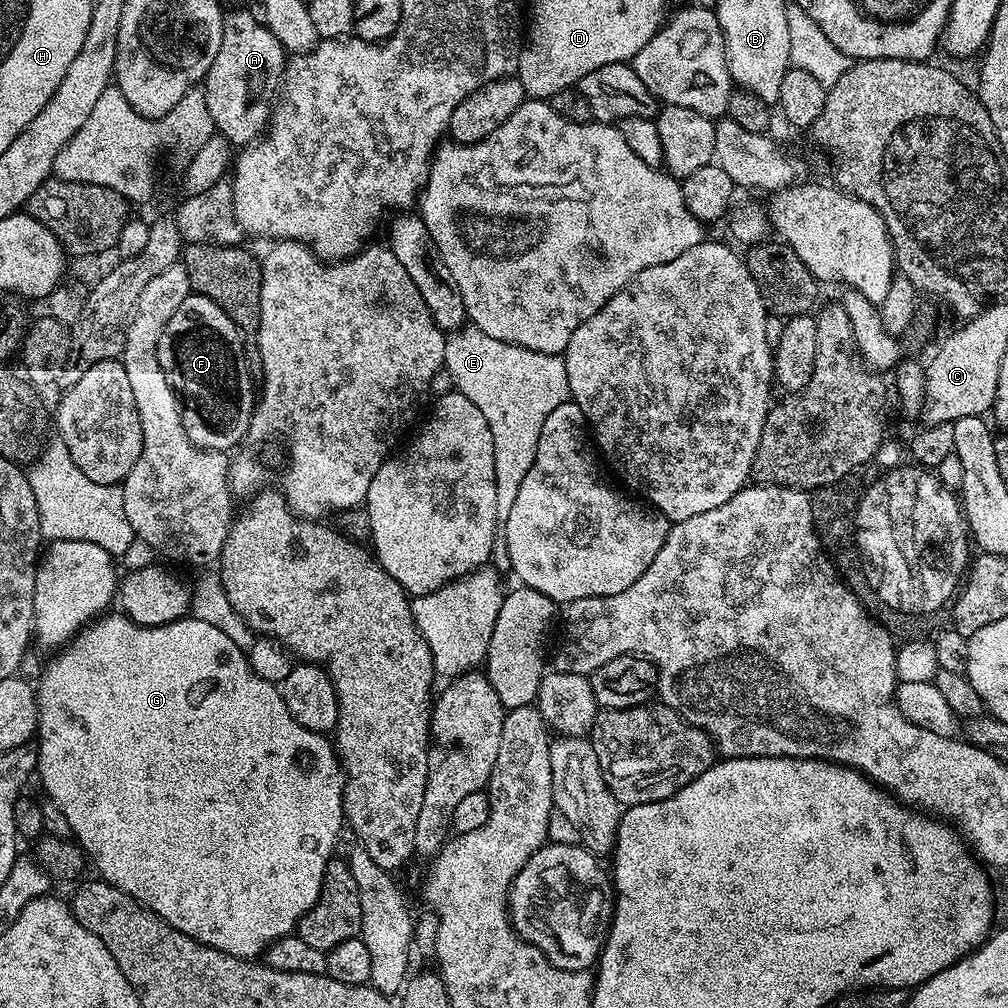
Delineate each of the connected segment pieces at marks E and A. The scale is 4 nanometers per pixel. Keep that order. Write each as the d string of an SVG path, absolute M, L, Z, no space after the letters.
M465 326L445 339L443 371L450 374L453 389L466 394L482 410L486 426L490 426L490 438L494 438L496 518L502 522L510 518L522 481L534 466L542 422L555 408L569 403L564 357L498 342L498 338L482 334L482 330Z
M229 11L225 15L222 46L218 46L218 54L214 54L214 62L210 62L210 70L202 81L216 132L233 146L253 143L265 135L270 116L267 111L256 112L256 107L266 103L275 92L277 95L284 79L284 47L267 24L257 17L256 20L248 12Z

